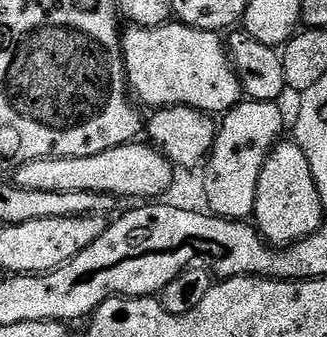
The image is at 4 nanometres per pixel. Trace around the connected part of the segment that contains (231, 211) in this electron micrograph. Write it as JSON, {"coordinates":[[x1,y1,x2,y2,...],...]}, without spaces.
{"coordinates":[[242,100,219,119,212,153,203,167,208,210,216,217,229,220,248,220,253,217,258,176,262,176,268,155,285,137,284,114,280,108,280,102]]}

